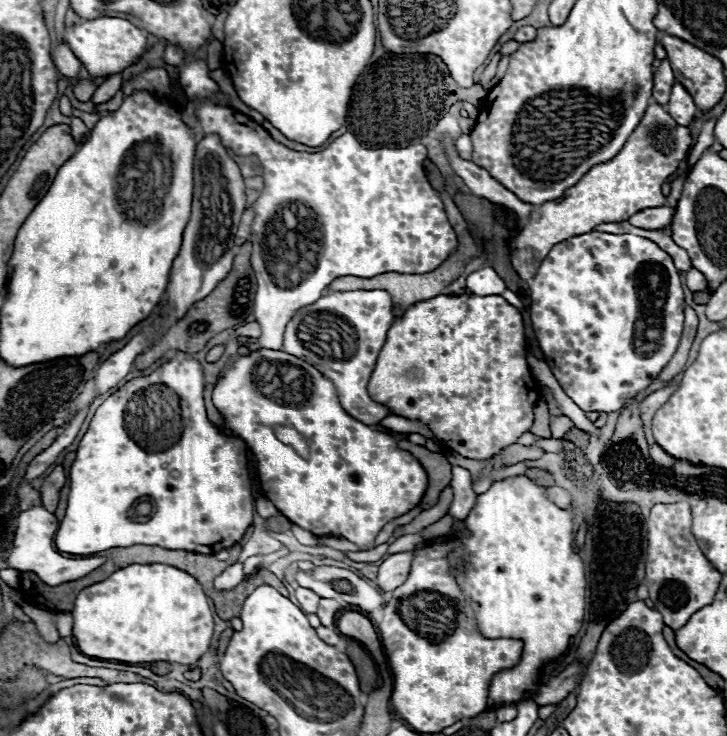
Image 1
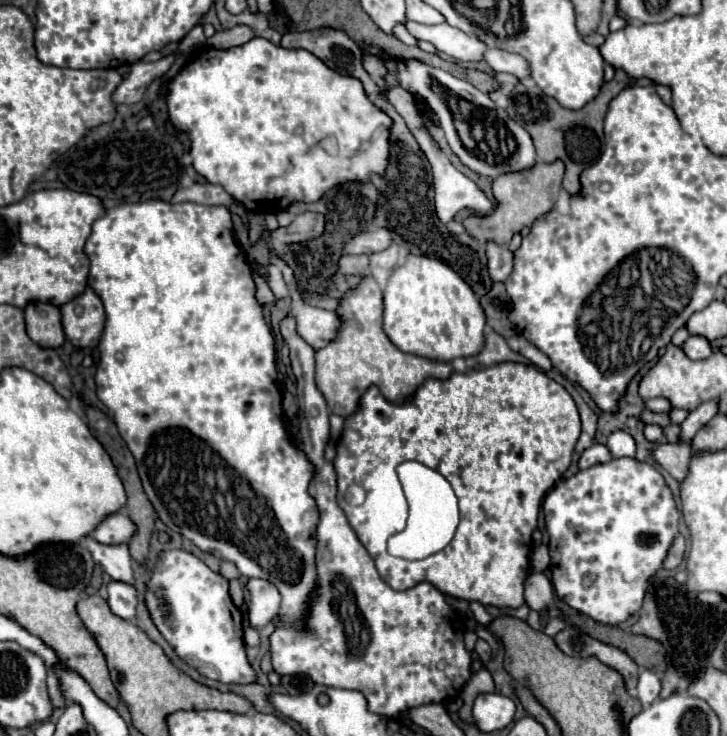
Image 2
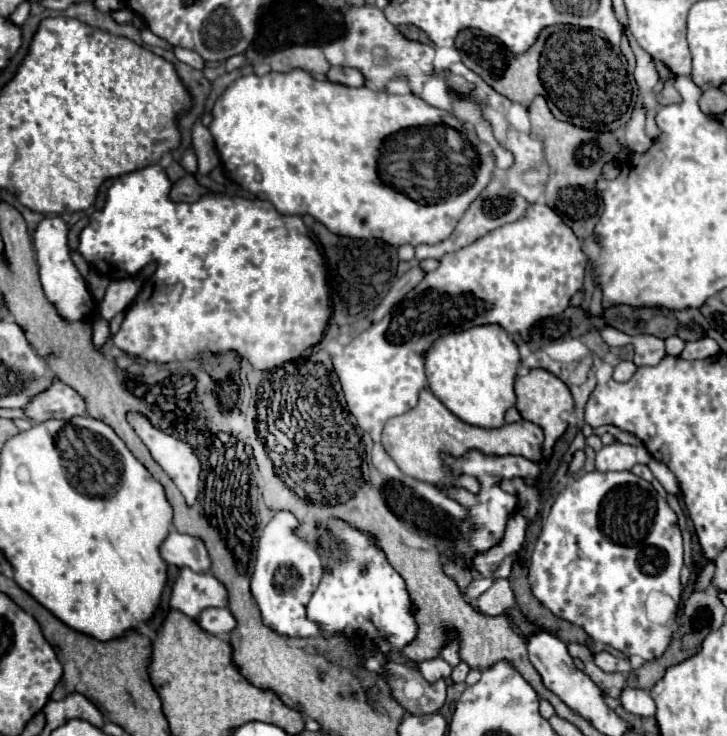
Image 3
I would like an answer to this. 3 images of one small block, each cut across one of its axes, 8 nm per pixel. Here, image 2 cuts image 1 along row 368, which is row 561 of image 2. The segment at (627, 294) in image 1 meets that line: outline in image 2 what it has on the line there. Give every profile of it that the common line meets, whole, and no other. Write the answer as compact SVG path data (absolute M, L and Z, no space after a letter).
M618 458L618 460L610 460L606 464L596 464L596 466L590 466L586 470L580 470L578 474L574 474L572 478L568 480L562 480L558 482L546 496L544 500L544 516L546 516L546 530L550 534L550 558L552 558L552 568L550 568L550 576L552 576L552 584L554 584L554 590L556 590L556 596L560 600L564 600L568 606L572 606L574 610L602 622L602 624L620 624L624 622L630 614L636 614L642 606L642 600L644 600L644 594L646 594L646 586L648 586L648 578L652 578L656 574L658 568L662 568L662 562L668 554L668 546L672 544L672 538L676 538L678 534L678 518L680 518L680 512L676 510L676 502L672 498L672 492L670 488L666 486L662 474L646 464L646 462L638 462L634 458Z

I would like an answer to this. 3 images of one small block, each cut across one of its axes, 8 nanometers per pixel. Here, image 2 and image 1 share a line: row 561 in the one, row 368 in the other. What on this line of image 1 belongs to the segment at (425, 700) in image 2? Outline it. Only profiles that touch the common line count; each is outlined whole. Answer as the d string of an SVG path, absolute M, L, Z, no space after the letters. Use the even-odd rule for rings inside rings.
M386 290L330 292L314 304L300 308L292 316L284 332L284 352L306 360L316 370L320 370L328 380L332 380L342 408L352 418L364 424L378 424L392 412L386 406L374 402L368 396L366 386L392 322L392 298ZM346 342L350 342L350 348L354 350L346 350Z

